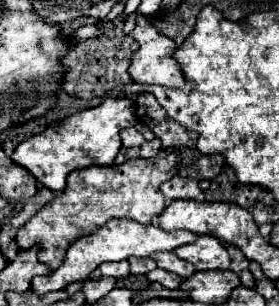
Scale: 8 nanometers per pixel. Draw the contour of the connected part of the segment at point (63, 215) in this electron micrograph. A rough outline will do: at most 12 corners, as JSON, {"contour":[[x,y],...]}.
{"contour":[[177,157],[69,173],[19,231],[57,269],[67,247],[113,217],[151,223]]}

